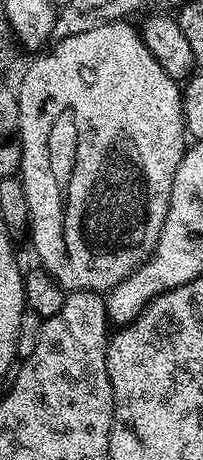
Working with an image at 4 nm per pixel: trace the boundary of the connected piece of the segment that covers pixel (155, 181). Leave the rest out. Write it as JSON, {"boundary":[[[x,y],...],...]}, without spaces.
{"boundary":[[[123,19],[116,20],[112,23],[100,24],[96,29],[86,30],[82,34],[74,34],[73,37],[66,37],[63,40],[57,40],[47,50],[41,51],[35,57],[36,60],[24,72],[24,77],[20,80],[20,88],[18,84],[18,110],[20,111],[20,170],[18,179],[24,185],[26,190],[26,206],[30,206],[30,218],[28,219],[28,232],[32,236],[32,248],[36,251],[39,267],[45,268],[51,276],[60,283],[65,293],[70,292],[99,292],[107,294],[124,281],[129,274],[137,268],[142,261],[148,259],[148,255],[154,250],[154,246],[158,242],[158,238],[162,234],[162,226],[166,222],[166,210],[170,206],[170,190],[174,186],[174,174],[178,170],[178,166],[182,162],[186,151],[186,129],[184,126],[184,102],[182,99],[181,85],[174,78],[170,78],[170,74],[166,74],[166,70],[162,70],[162,66],[158,66],[158,58],[154,58],[154,54],[150,54],[150,50],[146,50],[146,42],[142,42],[137,25],[132,22],[125,22]]]}

